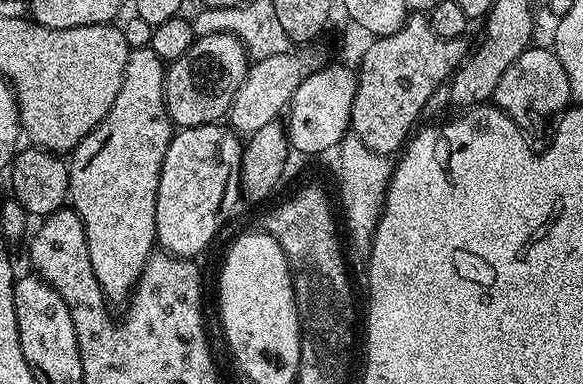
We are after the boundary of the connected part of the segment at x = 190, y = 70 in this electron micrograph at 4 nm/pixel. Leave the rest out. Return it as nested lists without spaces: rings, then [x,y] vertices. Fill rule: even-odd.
[[[217,32],[197,37],[193,46],[167,69],[165,104],[171,123],[184,129],[225,121],[251,63],[240,38],[232,34]]]

